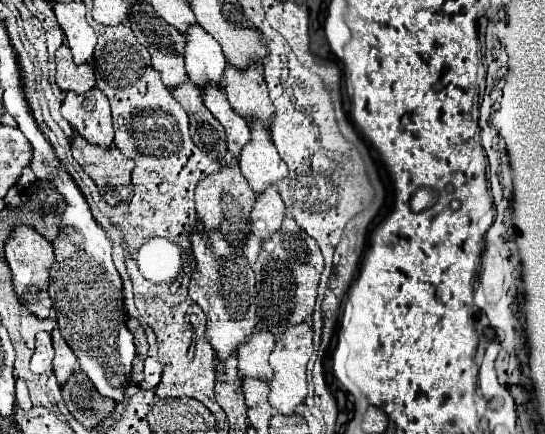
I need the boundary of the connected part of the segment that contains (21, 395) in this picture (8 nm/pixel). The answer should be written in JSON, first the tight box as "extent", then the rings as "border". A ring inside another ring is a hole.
{"extent":[16,379,32,411],"border":[[[24,379],[16,381],[16,401],[18,401],[18,407],[22,407],[24,411],[28,411],[32,407],[30,395],[28,395],[28,387],[26,387]]]}

